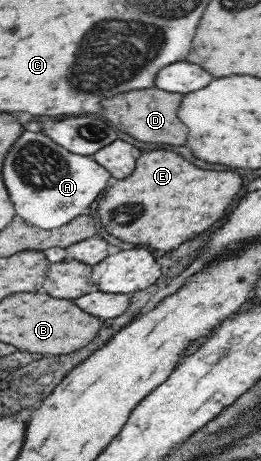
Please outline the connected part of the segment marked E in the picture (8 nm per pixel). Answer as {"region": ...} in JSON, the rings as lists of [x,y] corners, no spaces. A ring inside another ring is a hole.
{"region":[[[151,151],[151,153],[143,153],[143,157],[137,161],[135,173],[123,181],[117,181],[107,195],[98,203],[99,209],[95,209],[95,215],[99,215],[99,219],[117,239],[125,241],[125,243],[137,243],[137,245],[149,245],[161,251],[173,251],[177,247],[181,247],[185,241],[195,239],[197,235],[205,233],[207,229],[211,229],[219,219],[225,217],[227,209],[233,203],[233,197],[237,195],[237,191],[241,189],[241,177],[235,173],[217,173],[217,171],[203,171],[197,169],[195,165],[187,163],[181,155],[171,153],[171,151]],[[127,207],[141,207],[141,217],[137,217],[135,221],[129,221],[129,213],[131,209]]]}

